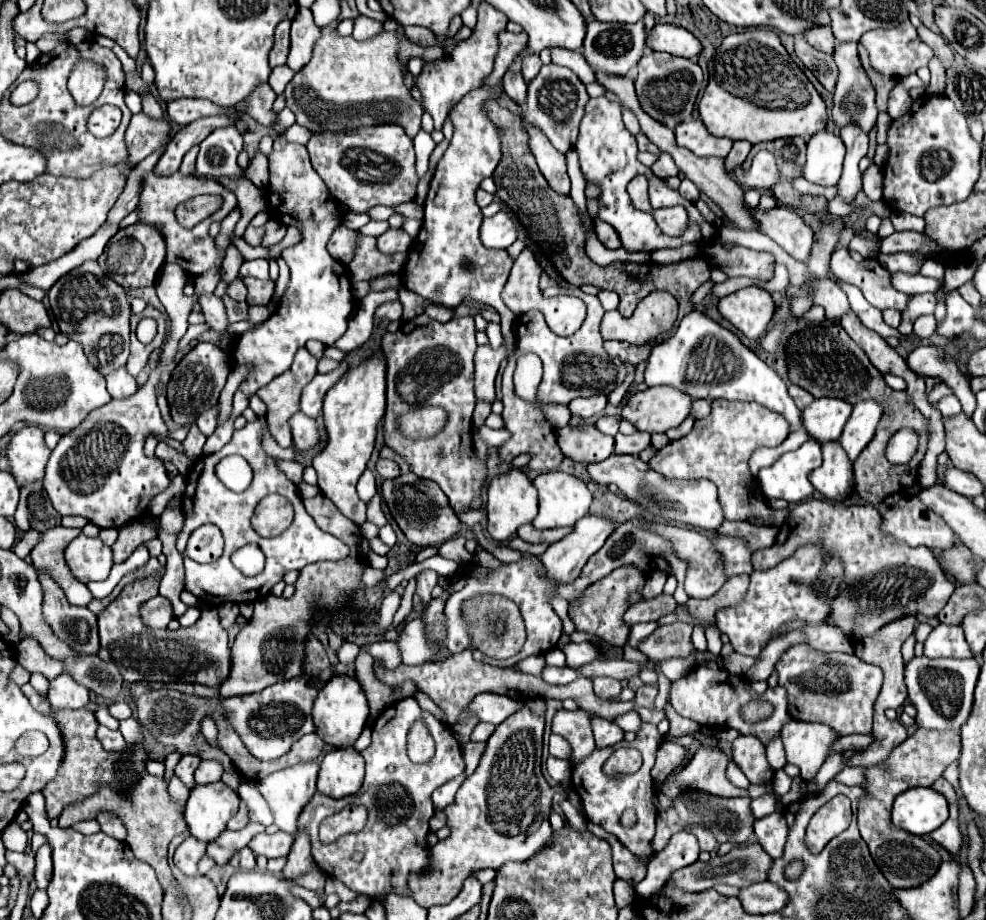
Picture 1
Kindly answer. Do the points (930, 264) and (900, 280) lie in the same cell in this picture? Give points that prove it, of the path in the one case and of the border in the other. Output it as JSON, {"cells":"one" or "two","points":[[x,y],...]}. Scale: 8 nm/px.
{"cells":"two","points":[[919,273],[922,273],[924,276],[927,277],[934,277],[936,280],[942,282]]}

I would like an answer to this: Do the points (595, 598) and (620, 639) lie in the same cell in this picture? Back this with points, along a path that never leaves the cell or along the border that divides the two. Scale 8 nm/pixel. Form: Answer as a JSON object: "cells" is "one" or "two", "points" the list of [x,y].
{"cells":"one","points":[[606,618]]}

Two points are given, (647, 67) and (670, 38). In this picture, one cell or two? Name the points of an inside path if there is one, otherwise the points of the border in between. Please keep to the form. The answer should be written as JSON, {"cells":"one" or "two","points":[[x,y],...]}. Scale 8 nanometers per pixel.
{"cells":"two","points":[[653,51],[666,52],[666,54],[672,54],[672,56],[696,59]]}

